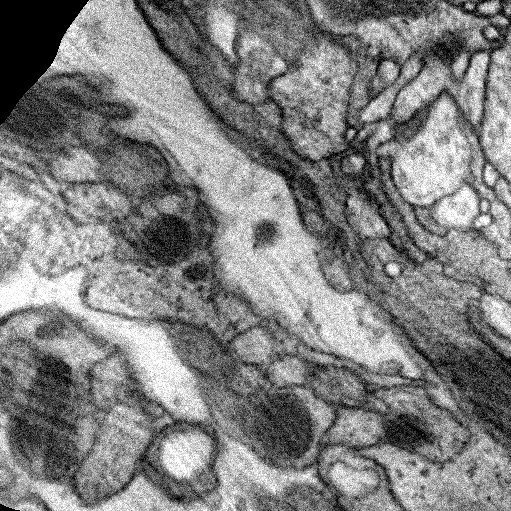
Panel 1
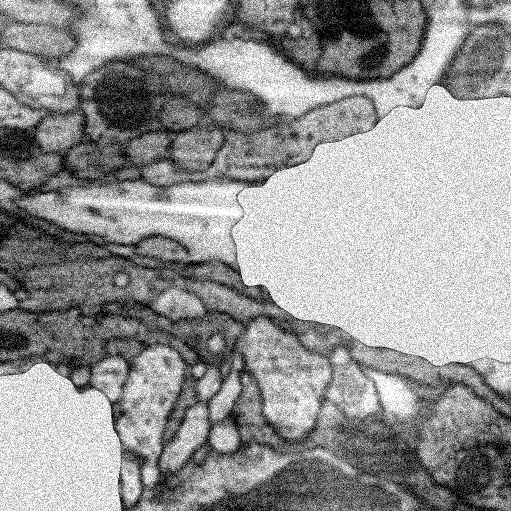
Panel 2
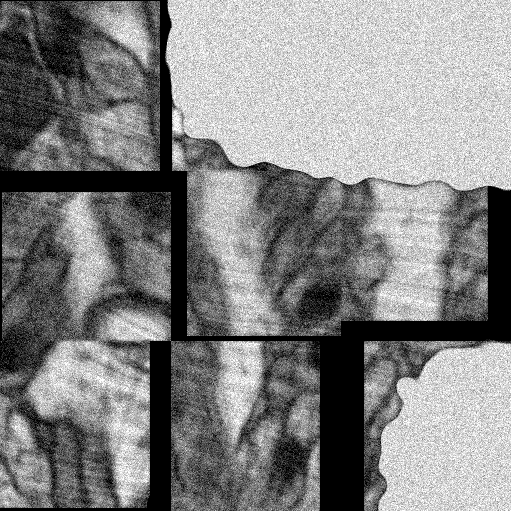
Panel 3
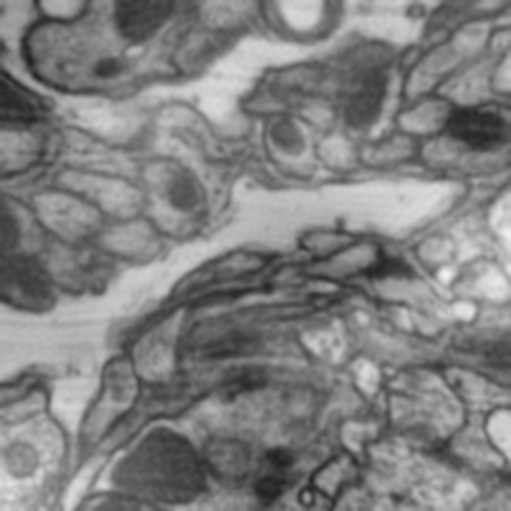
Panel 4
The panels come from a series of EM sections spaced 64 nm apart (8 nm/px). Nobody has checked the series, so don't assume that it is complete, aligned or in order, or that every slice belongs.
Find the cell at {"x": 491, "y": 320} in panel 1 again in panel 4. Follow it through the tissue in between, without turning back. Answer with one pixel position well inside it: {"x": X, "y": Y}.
{"x": 425, "y": 308}

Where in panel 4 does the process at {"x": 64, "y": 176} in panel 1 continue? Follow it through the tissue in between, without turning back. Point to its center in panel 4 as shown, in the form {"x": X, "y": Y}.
{"x": 68, "y": 216}

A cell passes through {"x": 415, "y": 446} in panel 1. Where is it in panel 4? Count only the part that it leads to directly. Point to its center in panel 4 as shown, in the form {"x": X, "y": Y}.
{"x": 489, "y": 138}

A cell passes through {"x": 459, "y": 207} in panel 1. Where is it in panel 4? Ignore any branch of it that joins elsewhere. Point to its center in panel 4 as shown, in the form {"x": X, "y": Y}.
{"x": 367, "y": 376}

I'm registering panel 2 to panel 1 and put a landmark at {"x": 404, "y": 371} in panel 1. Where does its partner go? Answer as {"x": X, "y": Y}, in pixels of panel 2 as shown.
{"x": 51, "y": 196}

